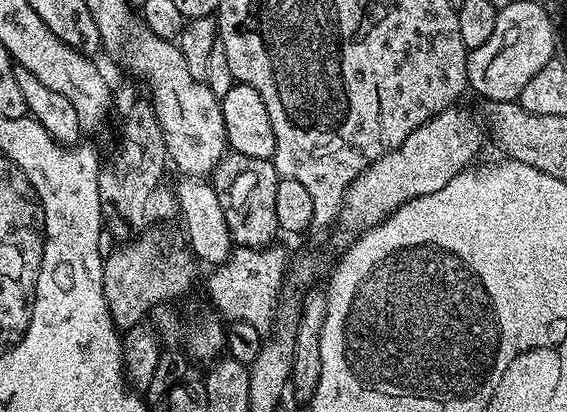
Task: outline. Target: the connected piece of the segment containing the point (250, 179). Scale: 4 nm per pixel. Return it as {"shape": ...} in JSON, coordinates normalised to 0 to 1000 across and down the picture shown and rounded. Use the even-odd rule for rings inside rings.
{"shape":[[[402,364],[370,427],[383,488],[397,515],[407,585],[414,600],[474,600],[494,568],[489,546],[489,449],[496,427],[478,386],[432,381],[432,371]]]}

